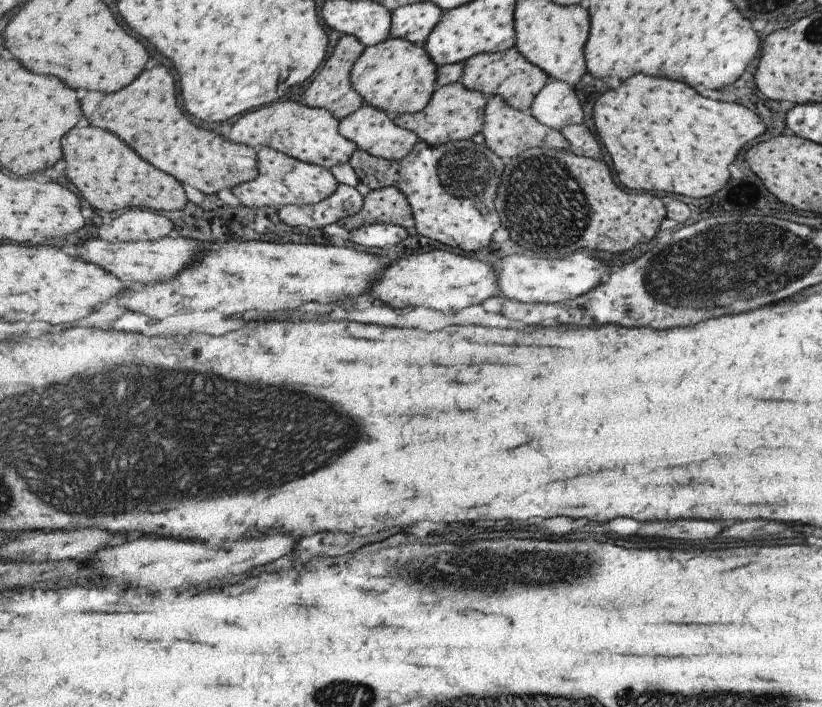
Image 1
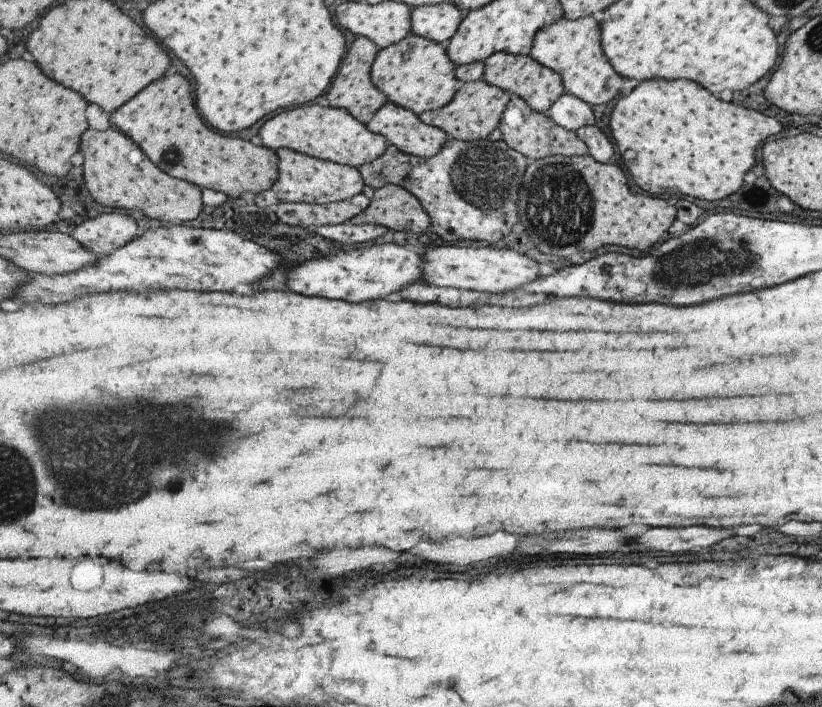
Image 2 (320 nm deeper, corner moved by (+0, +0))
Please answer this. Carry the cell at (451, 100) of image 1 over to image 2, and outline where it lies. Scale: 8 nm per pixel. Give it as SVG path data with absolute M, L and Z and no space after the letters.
M485 79L465 83L459 88L455 98L442 109L427 111L420 115L423 122L436 126L446 131L451 139L462 141L481 141L491 136L497 127L499 128L507 105L510 104L513 95L502 88L493 86Z

